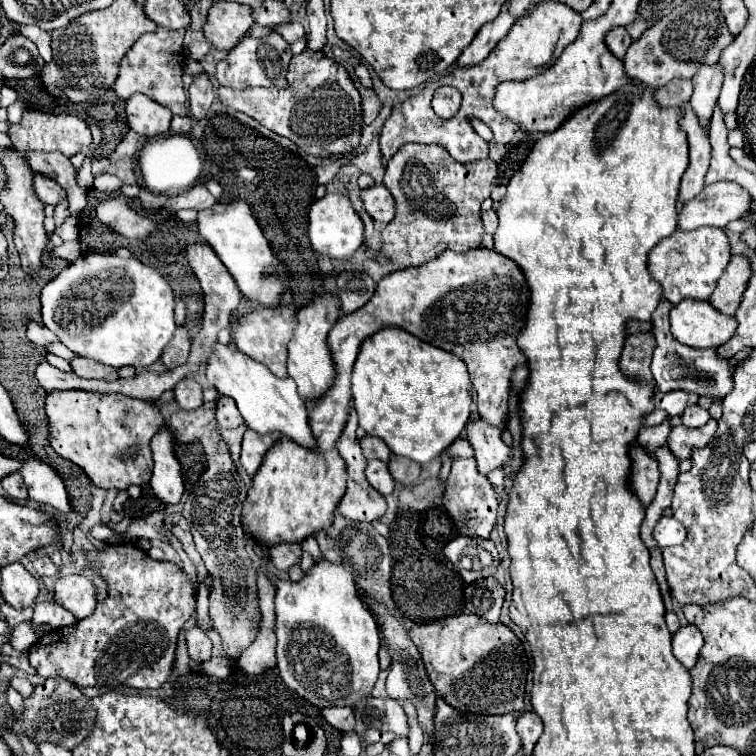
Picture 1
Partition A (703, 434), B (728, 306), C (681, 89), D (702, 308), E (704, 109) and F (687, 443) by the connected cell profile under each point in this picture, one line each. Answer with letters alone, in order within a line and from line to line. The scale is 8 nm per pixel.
A F
B
C
D
E

